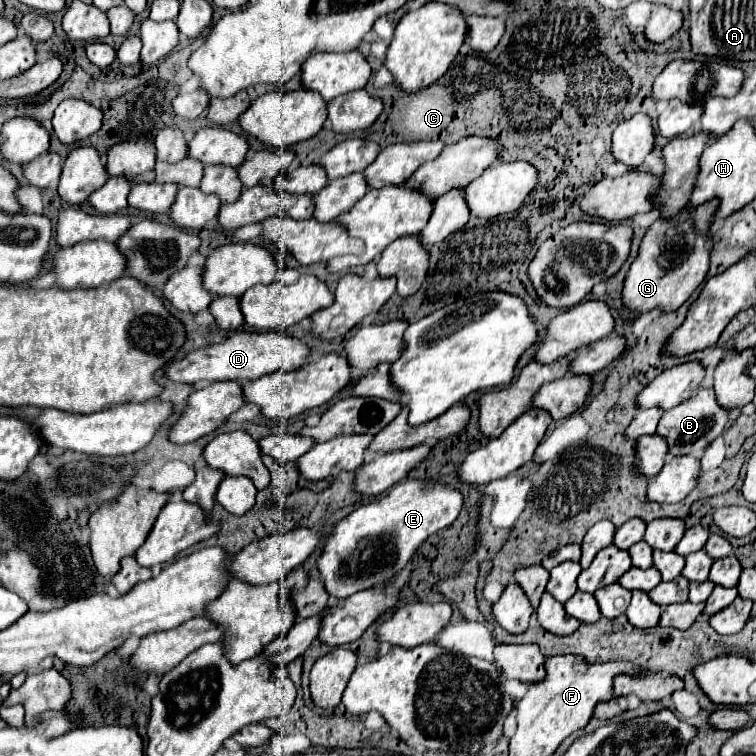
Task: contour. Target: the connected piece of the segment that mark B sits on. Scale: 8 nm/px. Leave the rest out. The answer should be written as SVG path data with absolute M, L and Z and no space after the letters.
M703 389L697 397L683 401L681 405L665 411L657 425L657 435L667 439L669 455L697 455L701 449L705 449L709 443L713 443L727 427L729 427L729 411L723 411L723 407L715 401L713 389Z

